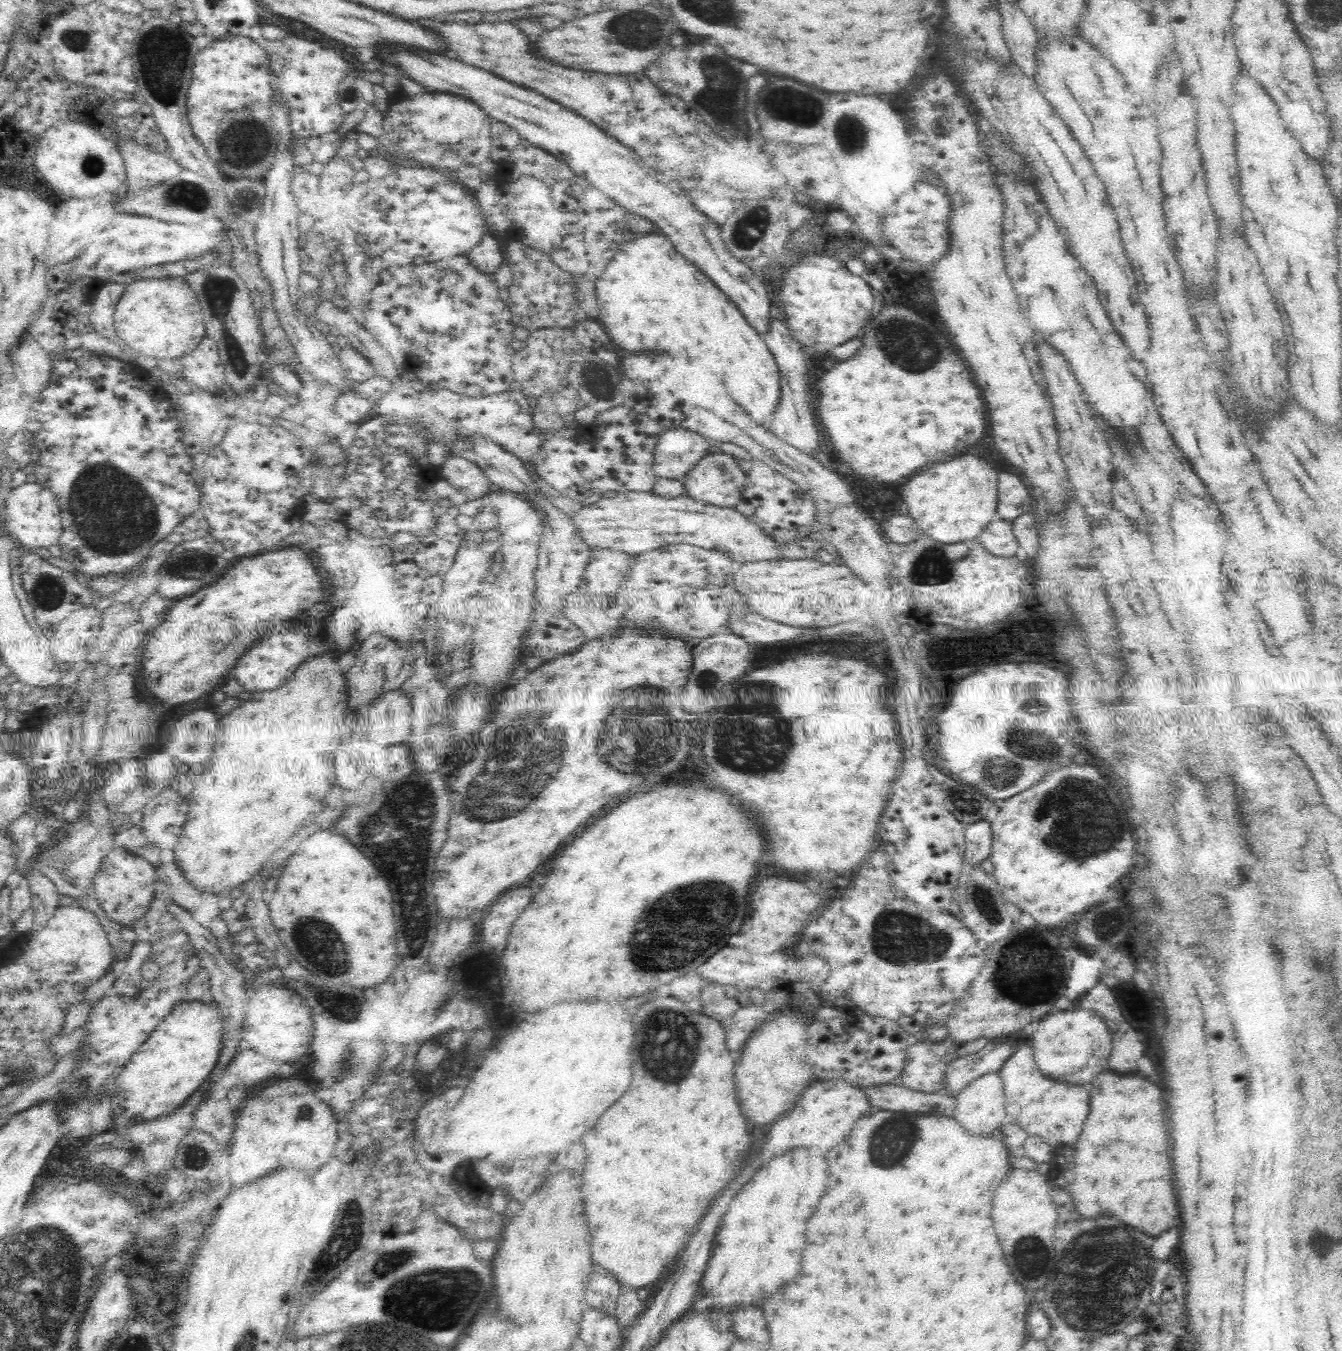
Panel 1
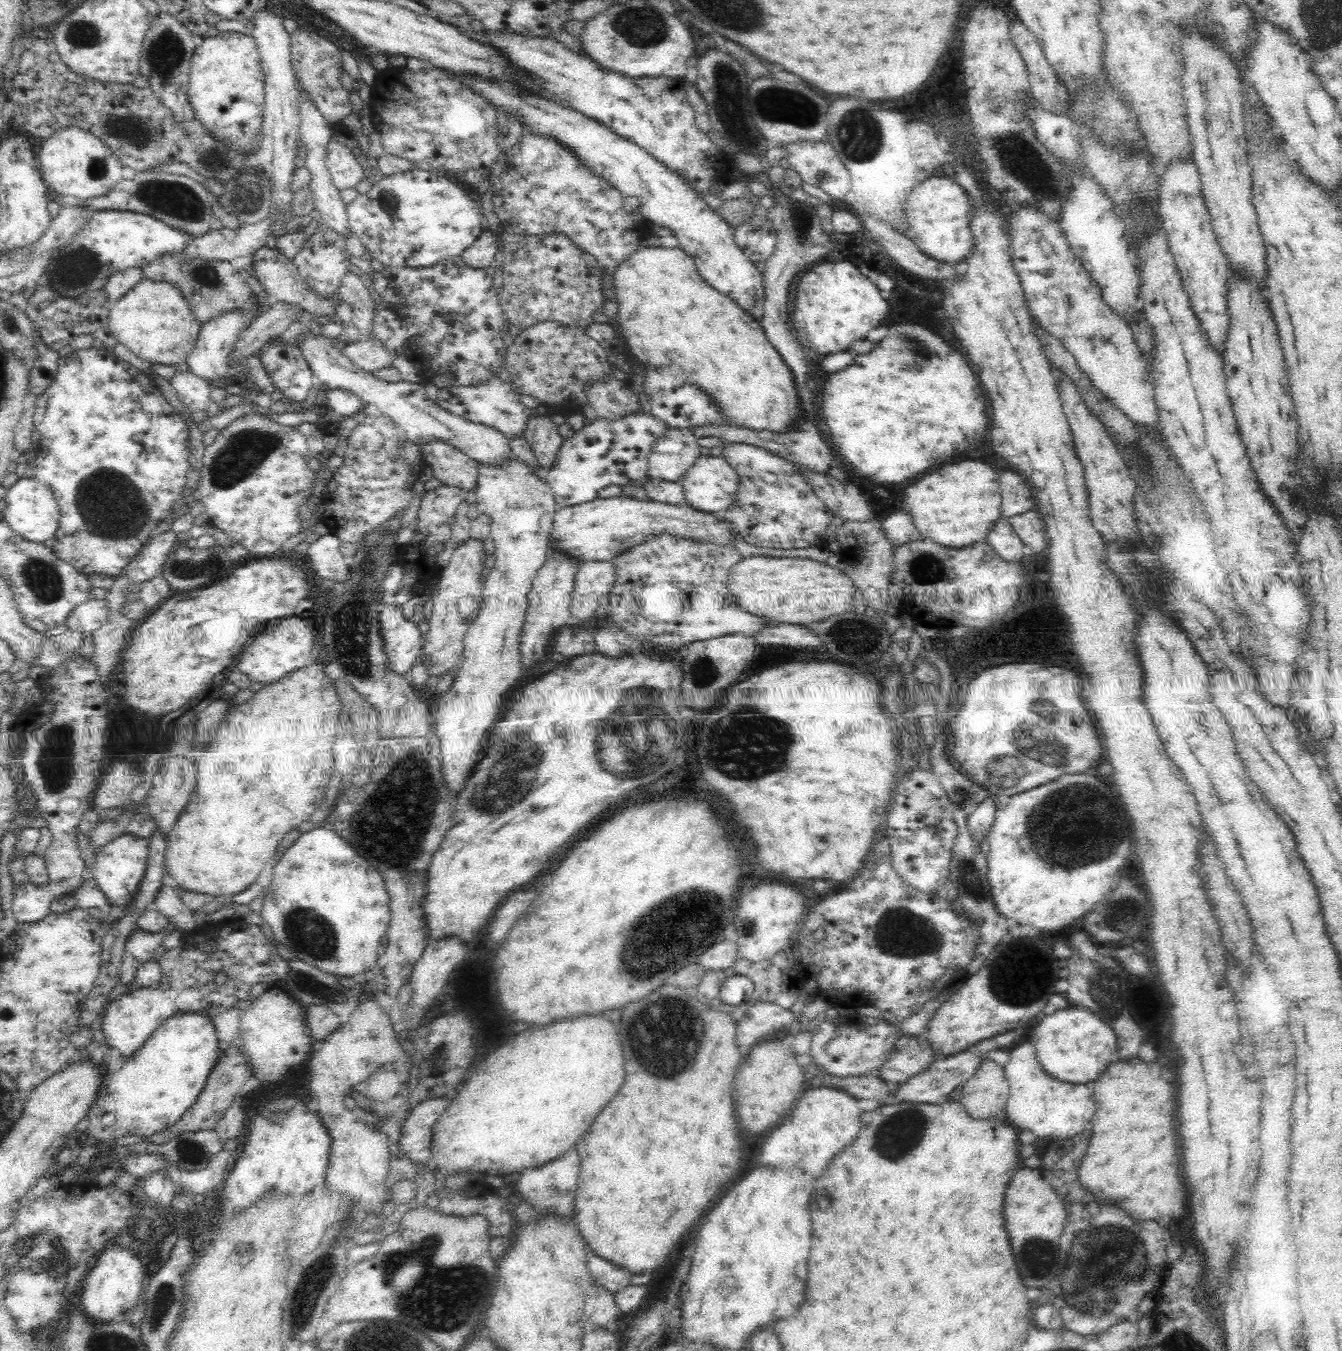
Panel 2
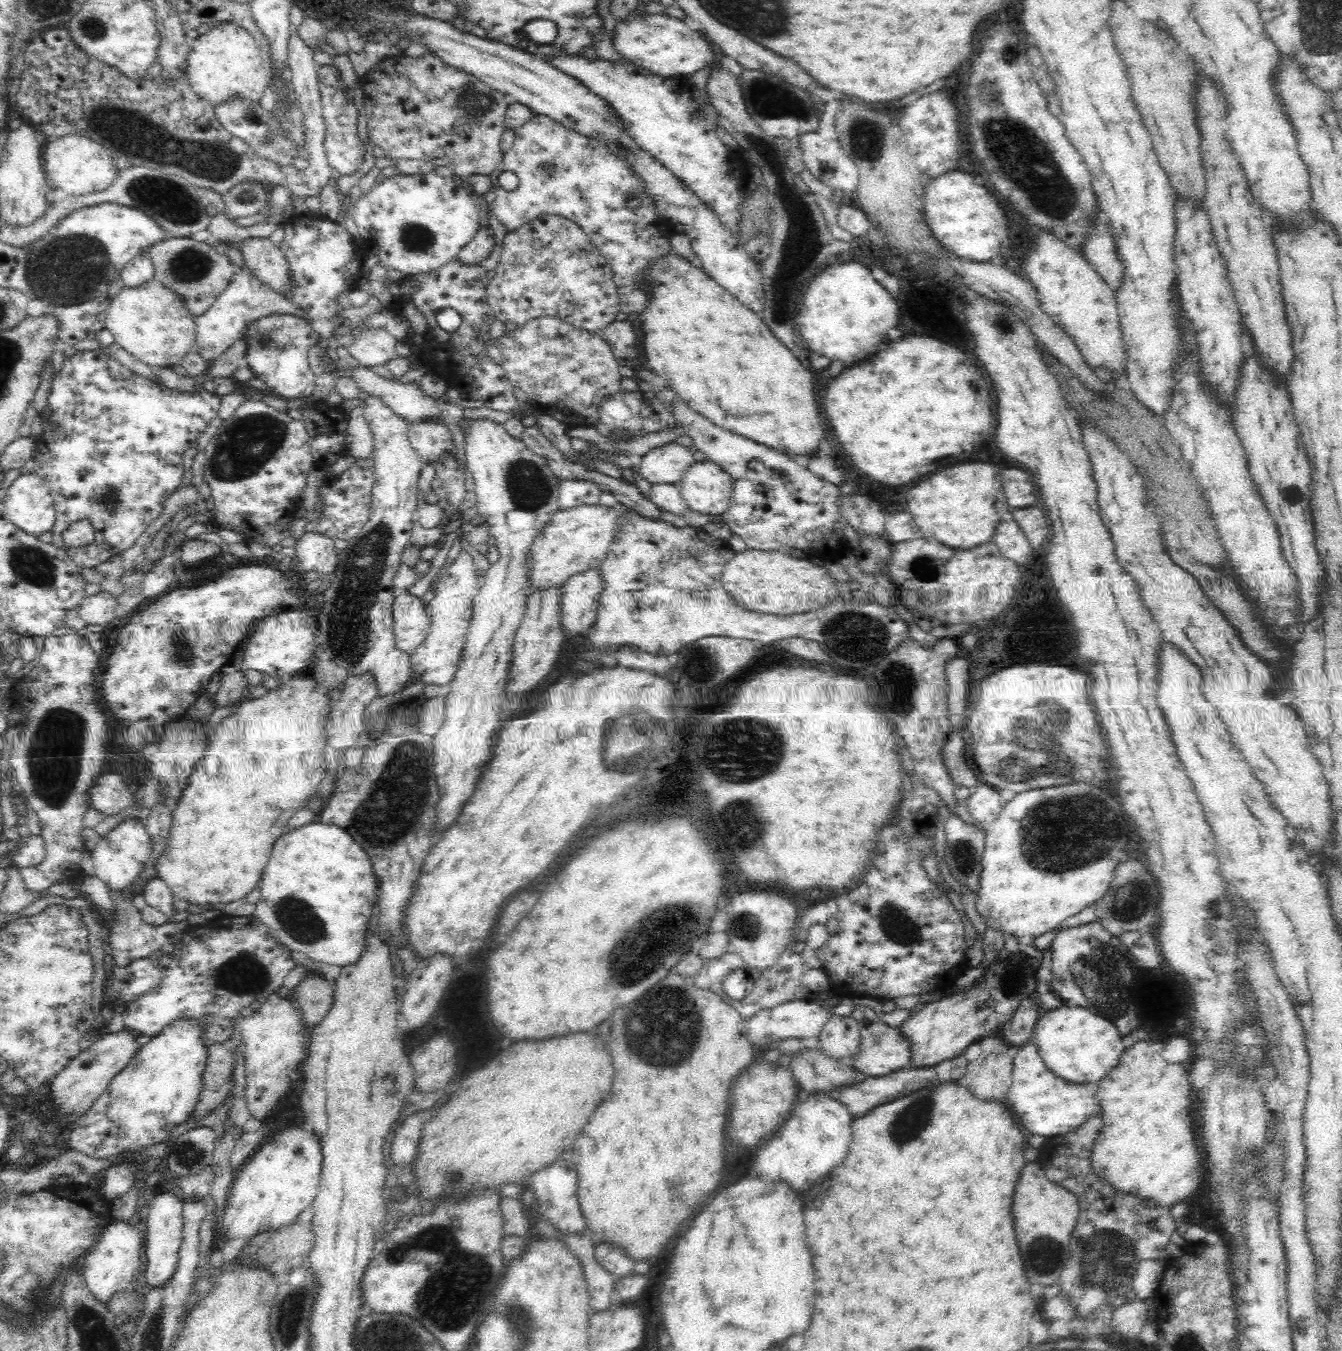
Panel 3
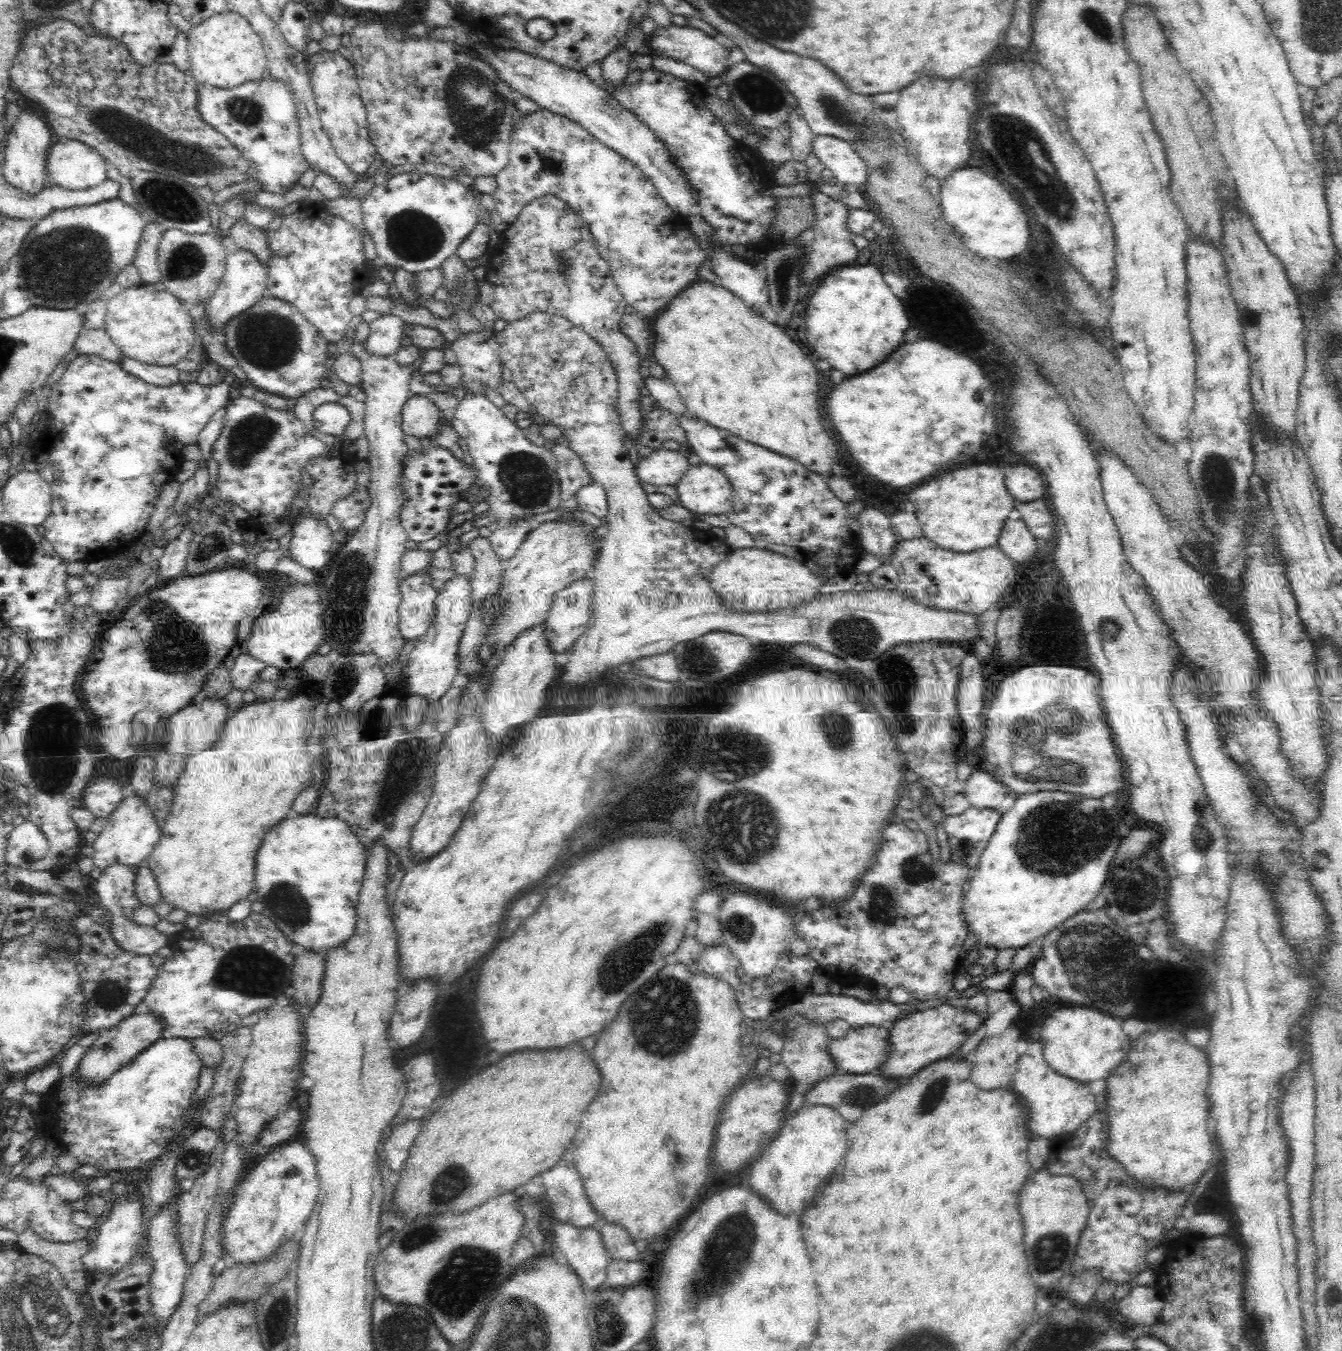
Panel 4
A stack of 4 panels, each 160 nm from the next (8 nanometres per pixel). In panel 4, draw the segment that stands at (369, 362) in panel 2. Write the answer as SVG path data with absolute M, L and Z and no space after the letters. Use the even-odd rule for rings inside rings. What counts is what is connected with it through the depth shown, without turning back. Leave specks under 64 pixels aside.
M381 316L369 324L370 332L365 340L364 351L368 355L390 357L397 354L406 324L398 316Z

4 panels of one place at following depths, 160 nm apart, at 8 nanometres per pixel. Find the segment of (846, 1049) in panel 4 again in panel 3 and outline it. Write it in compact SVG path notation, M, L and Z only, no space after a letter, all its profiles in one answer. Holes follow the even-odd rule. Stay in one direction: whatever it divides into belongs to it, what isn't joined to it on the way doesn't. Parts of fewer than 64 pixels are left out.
M879 1021L861 1027L860 1050L848 1062L864 1076L876 1078L909 1067L910 1058L908 1039L896 1027Z

